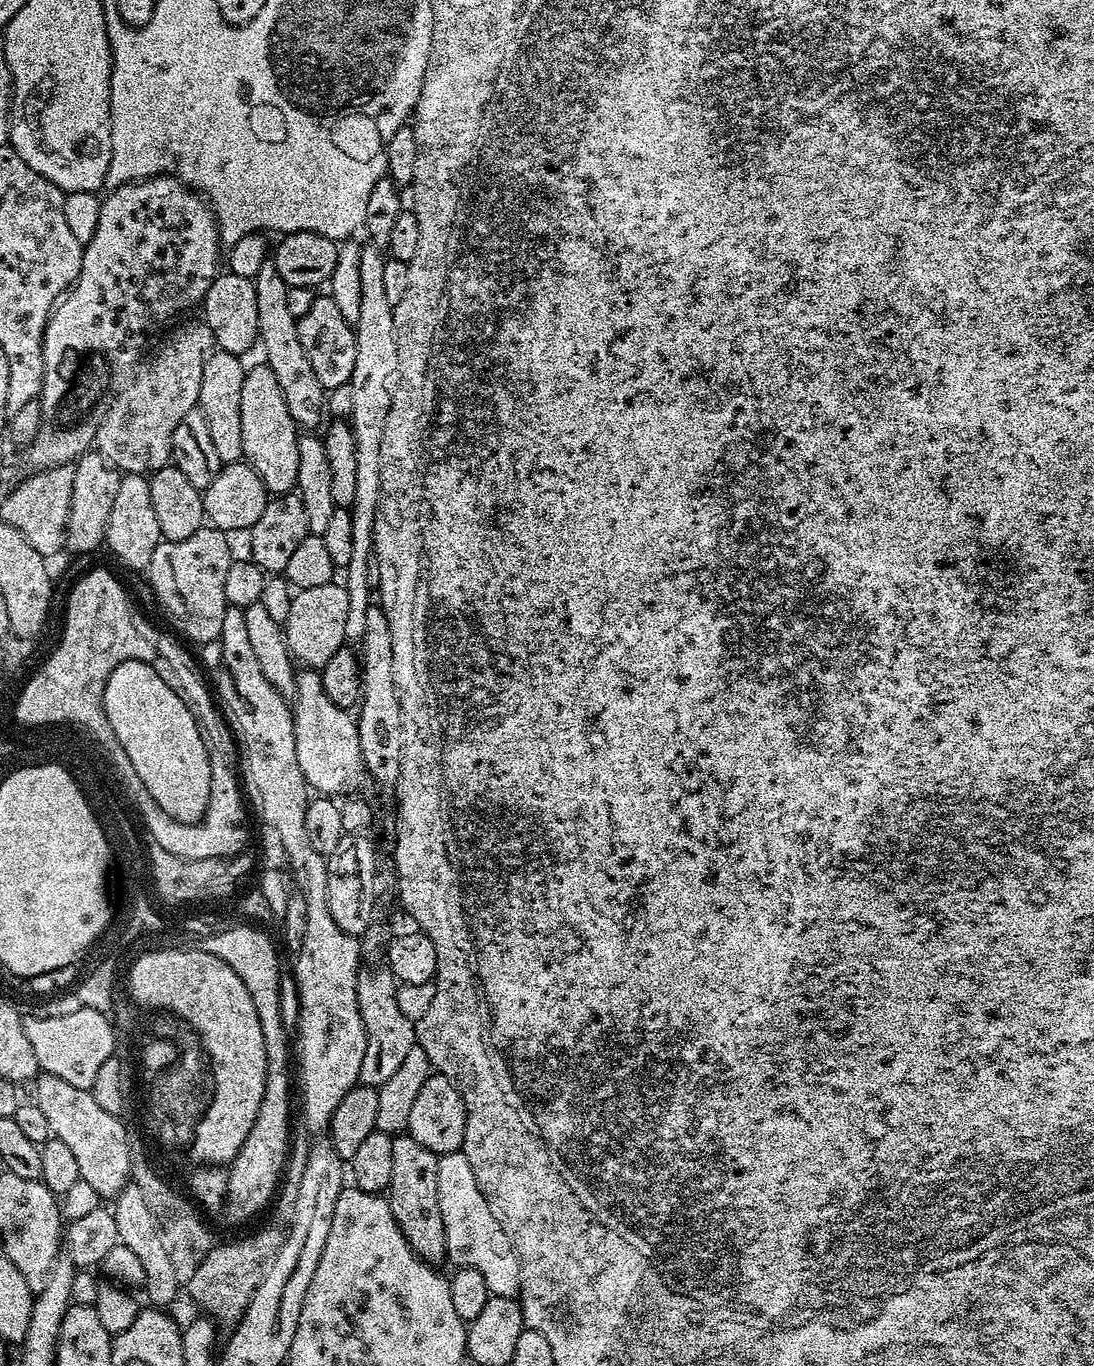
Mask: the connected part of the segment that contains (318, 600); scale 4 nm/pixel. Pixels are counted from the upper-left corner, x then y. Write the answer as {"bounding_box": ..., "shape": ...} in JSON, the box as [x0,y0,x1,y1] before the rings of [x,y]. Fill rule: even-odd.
{"bounding_box":[283,582,349,670],"shape":[[[333,582],[326,586],[313,586],[311,590],[299,590],[293,595],[290,602],[290,614],[286,614],[286,622],[283,626],[288,649],[292,652],[292,659],[297,665],[323,670],[326,662],[330,662],[330,658],[334,658],[334,654],[338,654],[338,650],[345,647],[347,641],[346,612],[349,605],[347,590],[340,582]]]}

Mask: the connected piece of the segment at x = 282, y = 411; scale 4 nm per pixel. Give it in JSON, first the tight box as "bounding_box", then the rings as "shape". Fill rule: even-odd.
{"bounding_box":[242,362,300,493],"shape":[[[267,362],[247,369],[242,382],[242,450],[243,459],[262,478],[269,493],[293,491],[298,478],[298,442],[300,436],[295,422],[286,410],[286,398],[278,387],[278,378]]]}

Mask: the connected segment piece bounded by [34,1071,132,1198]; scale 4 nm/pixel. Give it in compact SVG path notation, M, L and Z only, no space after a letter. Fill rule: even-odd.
M41 1071L34 1081L36 1096L34 1103L40 1107L46 1122L50 1122L53 1137L66 1142L78 1162L81 1180L90 1182L102 1198L115 1198L129 1184L132 1174L130 1166L129 1129L124 1129L124 1120L114 1114L106 1114L98 1102L94 1102L87 1088L70 1086L54 1074Z

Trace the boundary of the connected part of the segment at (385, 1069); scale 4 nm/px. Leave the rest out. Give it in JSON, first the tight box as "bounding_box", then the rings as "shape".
{"bounding_box":[356,967,417,1090],"shape":[[[361,967],[356,979],[358,1006],[366,1030],[366,1054],[362,1054],[362,1070],[359,1083],[366,1088],[379,1090],[398,1070],[398,1066],[411,1048],[417,1047],[416,1026],[413,1017],[408,1017],[400,1009],[400,1000],[396,997],[398,985],[387,967]]]}

